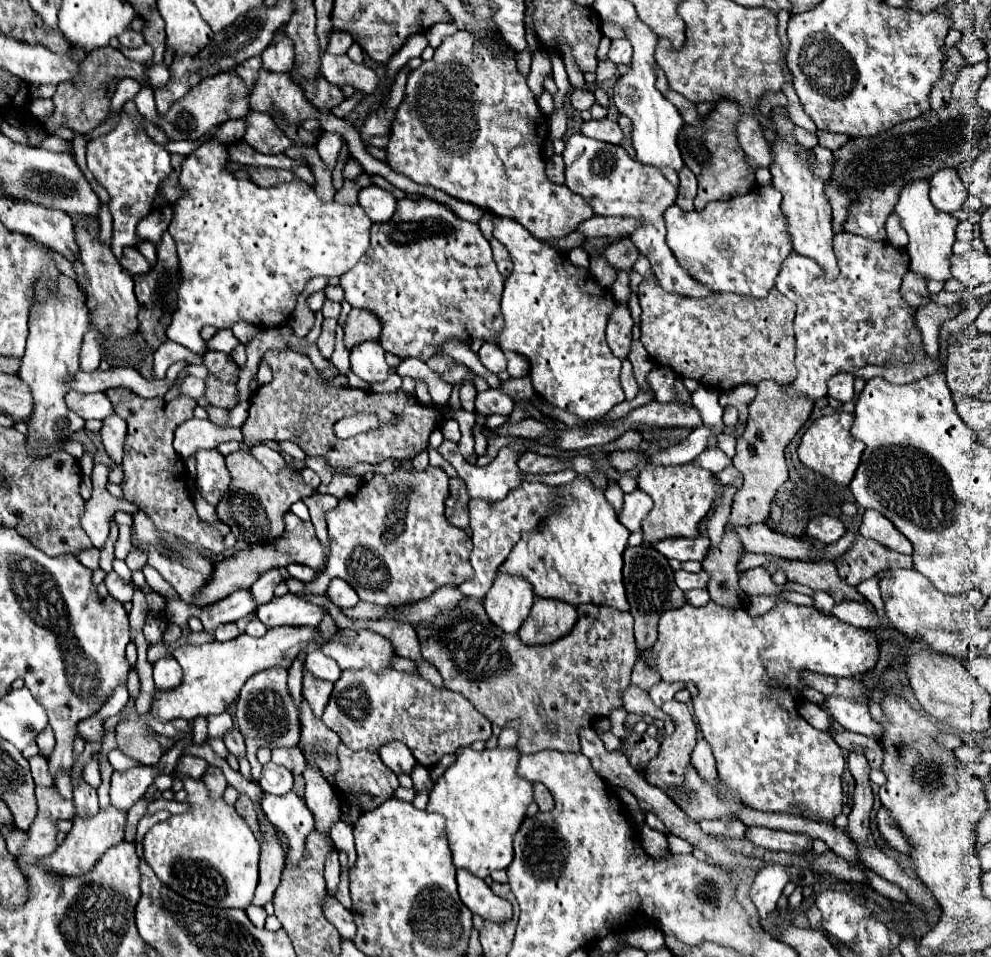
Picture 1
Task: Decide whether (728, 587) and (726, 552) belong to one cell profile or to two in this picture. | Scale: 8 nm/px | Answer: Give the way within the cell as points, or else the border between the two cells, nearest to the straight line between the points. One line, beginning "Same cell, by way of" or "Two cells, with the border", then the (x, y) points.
Same cell, by way of (727, 570)

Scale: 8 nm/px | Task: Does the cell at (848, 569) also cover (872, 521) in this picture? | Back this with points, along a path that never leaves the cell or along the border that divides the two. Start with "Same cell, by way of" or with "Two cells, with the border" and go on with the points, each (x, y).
Two cells, with the border (858, 533), (867, 539), (874, 539), (877, 543), (883, 544), (883, 547), (901, 552), (903, 555), (912, 556)

